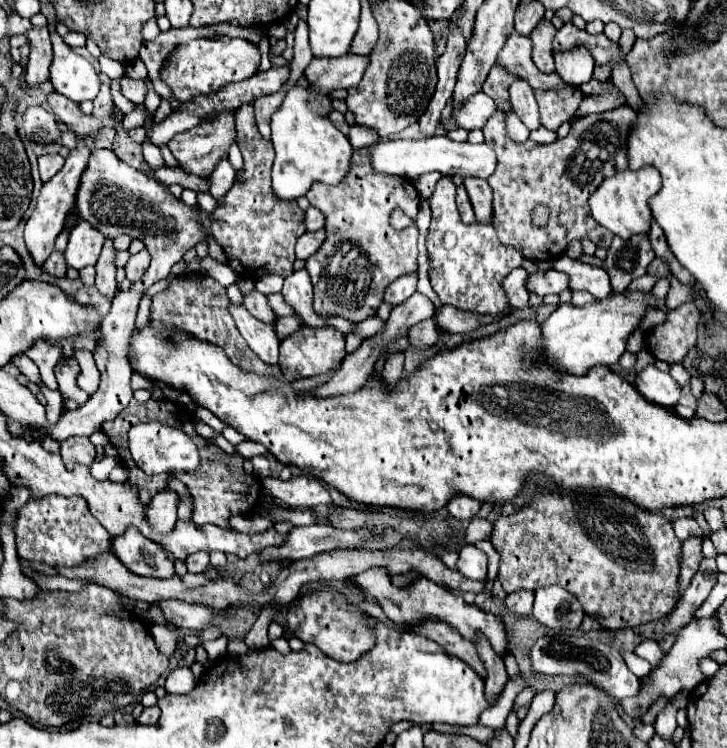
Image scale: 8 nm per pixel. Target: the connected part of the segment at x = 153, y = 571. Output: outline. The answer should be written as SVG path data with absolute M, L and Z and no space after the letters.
M129 528L123 536L113 538L113 554L135 574L153 578L171 578L175 574L173 562L165 550L155 542L149 542L137 528Z

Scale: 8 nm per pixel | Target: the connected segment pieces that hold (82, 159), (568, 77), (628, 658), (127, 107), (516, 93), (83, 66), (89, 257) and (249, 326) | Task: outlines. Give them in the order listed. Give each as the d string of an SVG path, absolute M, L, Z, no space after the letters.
M77 136L79 144L75 150L69 152L69 158L65 160L65 166L49 180L43 184L41 188L41 194L39 194L39 200L37 200L37 206L33 210L33 214L29 216L29 220L25 222L25 244L27 244L27 250L33 258L33 262L41 268L43 262L49 258L49 254L53 252L53 244L55 244L55 238L61 234L63 226L65 226L65 220L67 220L67 214L69 210L73 210L75 206L75 194L77 194L77 184L81 180L81 174L85 170L85 164L89 160L89 148L85 146L85 140L81 136Z
M571 48L569 52L555 52L555 72L573 86L589 82L593 76L595 60L587 48Z
M627 652L627 654L625 654L625 662L627 662L627 666L635 672L637 678L643 678L643 676L649 674L649 662L643 660L643 658L639 658L639 656L635 656L633 652Z
M123 77L117 78L114 80L111 80L111 85L110 85L110 92L112 96L112 100L114 104L120 108L120 110L124 113L127 114L130 110L132 110L135 105L132 102L129 102L122 94L120 91L120 81L122 80Z
M517 80L511 84L509 94L511 94L513 112L521 118L521 122L529 130L537 130L541 122L539 122L539 110L537 110L537 102L535 102L531 86L525 80Z
M56 31L50 33L50 39L53 47L51 84L55 92L73 102L93 100L99 92L99 76L91 62L77 56Z
M79 220L69 234L69 244L65 250L67 266L81 270L85 266L97 264L103 242L105 242L105 238L101 232L97 232L89 222Z
M231 304L231 314L233 320L241 332L241 336L245 338L245 342L249 344L249 348L267 364L277 364L279 358L279 340L275 336L275 330L271 324L263 324L259 320L255 320L245 306L233 306Z

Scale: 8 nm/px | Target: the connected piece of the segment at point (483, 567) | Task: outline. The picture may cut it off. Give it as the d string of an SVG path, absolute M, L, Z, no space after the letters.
M463 546L457 560L457 570L469 580L487 580L487 556L475 546Z

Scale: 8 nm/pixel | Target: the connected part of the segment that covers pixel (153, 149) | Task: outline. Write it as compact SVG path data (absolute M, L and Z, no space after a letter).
M147 140L142 144L142 154L144 160L153 169L161 168L164 166L164 160L161 155L160 149Z

